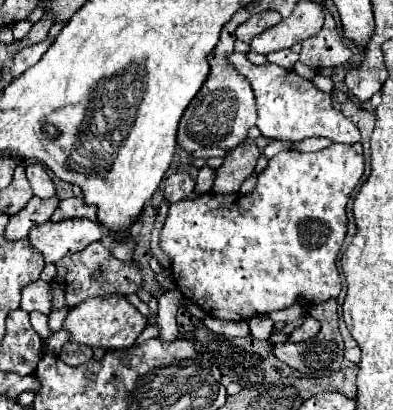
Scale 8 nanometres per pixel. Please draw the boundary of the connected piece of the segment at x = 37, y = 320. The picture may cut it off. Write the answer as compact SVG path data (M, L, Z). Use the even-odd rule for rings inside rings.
M30 313L30 321L32 321L32 327L34 327L34 331L46 341L50 335L52 335L52 329L48 327L48 315L44 315L44 313Z

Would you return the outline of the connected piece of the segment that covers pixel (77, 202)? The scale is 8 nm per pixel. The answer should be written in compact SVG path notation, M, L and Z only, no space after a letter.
M70 197L70 199L64 199L58 209L54 211L52 219L50 221L64 221L64 219L74 219L74 217L86 217L94 223L98 223L98 217L96 217L96 207L94 205L86 205L82 199L78 197Z

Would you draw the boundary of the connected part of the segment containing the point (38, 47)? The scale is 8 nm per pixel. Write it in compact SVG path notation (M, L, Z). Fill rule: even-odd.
M44 39L44 41L40 41L40 43L36 43L36 45L30 45L30 47L20 49L20 51L14 55L12 75L14 75L14 77L20 77L28 67L36 65L36 63L42 59L42 55L48 51L48 47L52 45L52 41L54 41L54 39Z

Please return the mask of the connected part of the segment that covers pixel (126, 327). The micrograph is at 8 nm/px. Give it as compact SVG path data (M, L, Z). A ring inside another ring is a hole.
M92 297L76 305L64 321L64 329L70 331L74 343L84 343L102 349L128 349L136 343L138 335L148 325L148 319L126 297Z

